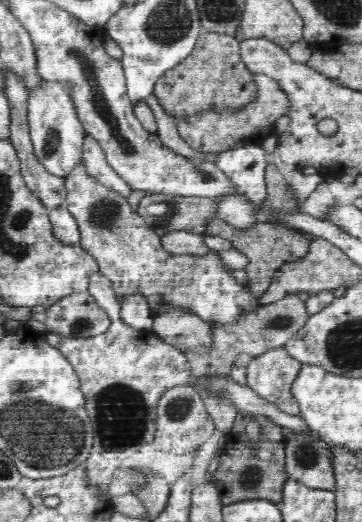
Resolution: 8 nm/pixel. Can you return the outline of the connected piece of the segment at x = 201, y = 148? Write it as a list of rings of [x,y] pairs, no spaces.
[[[253,73],[253,81],[257,84],[257,98],[233,114],[197,112],[177,117],[176,126],[186,143],[197,152],[214,154],[216,151],[263,142],[273,132],[277,119],[288,114],[288,98],[281,85],[267,75]]]

